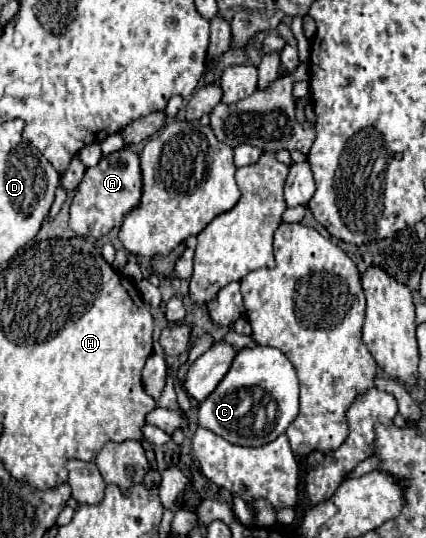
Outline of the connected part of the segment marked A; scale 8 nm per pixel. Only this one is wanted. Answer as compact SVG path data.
M127 145L111 155L105 155L95 167L85 171L69 209L69 227L77 235L91 235L95 239L107 235L113 227L121 227L127 213L139 207L143 195L141 159Z

